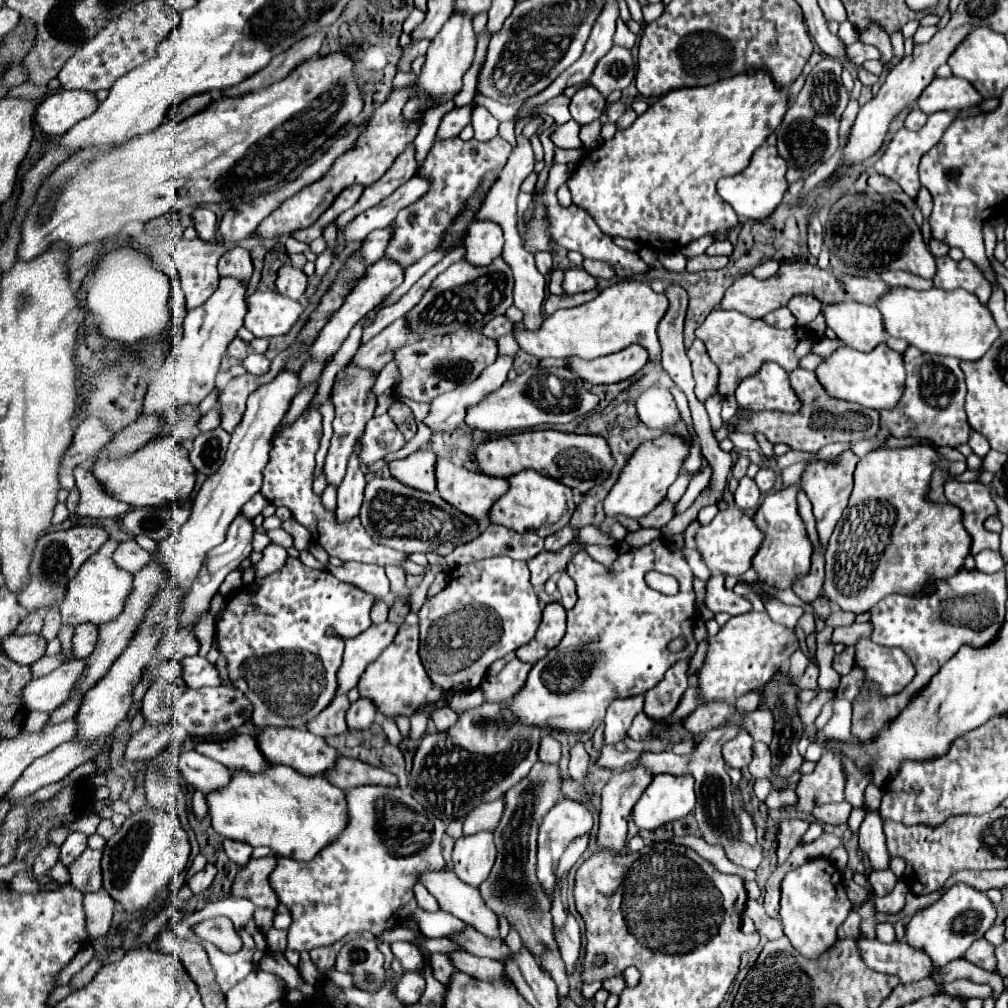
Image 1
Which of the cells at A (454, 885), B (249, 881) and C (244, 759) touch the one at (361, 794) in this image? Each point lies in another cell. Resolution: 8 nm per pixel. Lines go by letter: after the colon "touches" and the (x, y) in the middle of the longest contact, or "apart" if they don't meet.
A: touches (454, 917)
B: touches (271, 885)
C: apart

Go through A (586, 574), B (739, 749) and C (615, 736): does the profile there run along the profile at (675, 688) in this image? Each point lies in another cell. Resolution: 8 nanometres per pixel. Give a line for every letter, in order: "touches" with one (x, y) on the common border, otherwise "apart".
A: touches (663, 675)
B: apart
C: touches (643, 703)

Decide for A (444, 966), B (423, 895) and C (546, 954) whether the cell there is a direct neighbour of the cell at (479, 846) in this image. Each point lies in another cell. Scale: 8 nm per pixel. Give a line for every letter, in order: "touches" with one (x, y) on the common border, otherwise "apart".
A: apart
B: apart
C: touches (494, 859)

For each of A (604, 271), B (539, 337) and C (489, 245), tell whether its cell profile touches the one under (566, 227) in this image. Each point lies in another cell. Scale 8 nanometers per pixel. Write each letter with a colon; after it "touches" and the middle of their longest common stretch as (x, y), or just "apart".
A: touches (606, 262)
B: touches (626, 278)
C: apart

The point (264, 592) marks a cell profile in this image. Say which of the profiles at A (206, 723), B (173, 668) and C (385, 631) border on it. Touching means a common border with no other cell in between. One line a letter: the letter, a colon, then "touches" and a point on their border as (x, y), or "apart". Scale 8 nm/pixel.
A: touches (247, 699)
B: apart
C: touches (342, 657)

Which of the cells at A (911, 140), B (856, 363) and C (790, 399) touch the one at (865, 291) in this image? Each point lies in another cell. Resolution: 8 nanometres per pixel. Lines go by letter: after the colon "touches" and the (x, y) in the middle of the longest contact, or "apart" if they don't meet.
A: apart
B: apart
C: apart

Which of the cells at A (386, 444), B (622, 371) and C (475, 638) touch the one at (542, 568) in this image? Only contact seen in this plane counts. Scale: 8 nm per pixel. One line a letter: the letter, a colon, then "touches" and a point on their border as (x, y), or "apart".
A: apart
B: apart
C: touches (529, 578)

